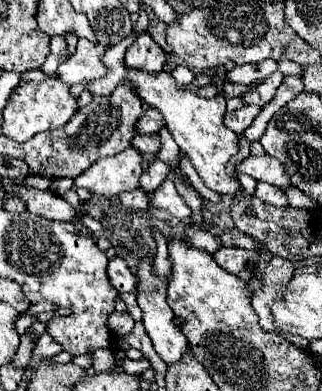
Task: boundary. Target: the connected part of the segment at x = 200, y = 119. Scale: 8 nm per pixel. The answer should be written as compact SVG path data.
M128 68L126 74L126 82L134 88L136 96L148 104L150 108L158 110L164 116L166 128L172 132L174 140L178 142L180 150L184 154L190 156L196 172L200 174L200 178L204 180L204 184L218 192L218 194L228 194L232 198L236 198L238 192L242 192L242 186L238 184L238 180L234 180L232 176L226 174L224 164L238 154L238 136L224 126L222 116L226 112L226 97L242 96L246 92L254 90L263 80L256 80L249 85L225 82L223 92L216 98L202 98L190 90L182 90L174 78L168 72L158 72L158 74L150 74L150 72L142 72L142 70L132 70Z

